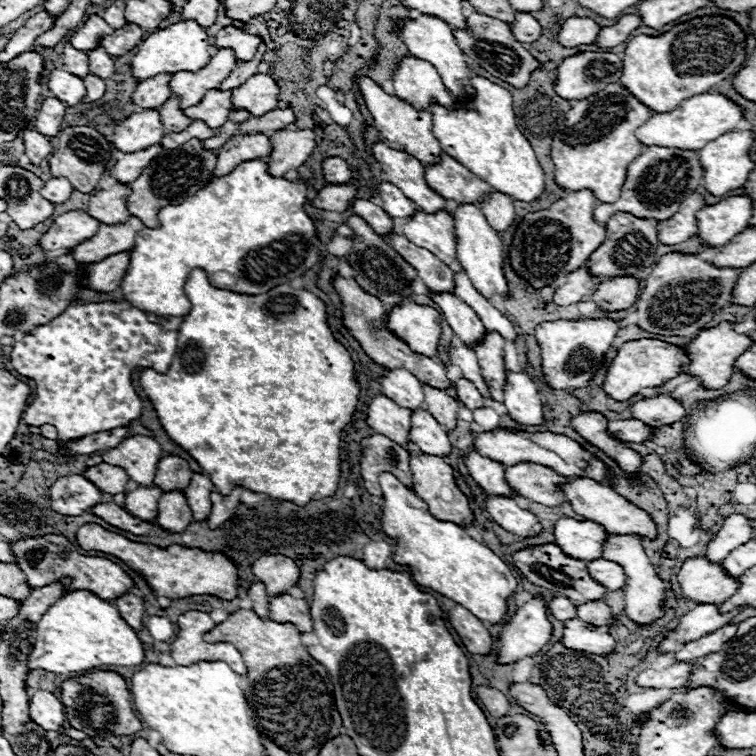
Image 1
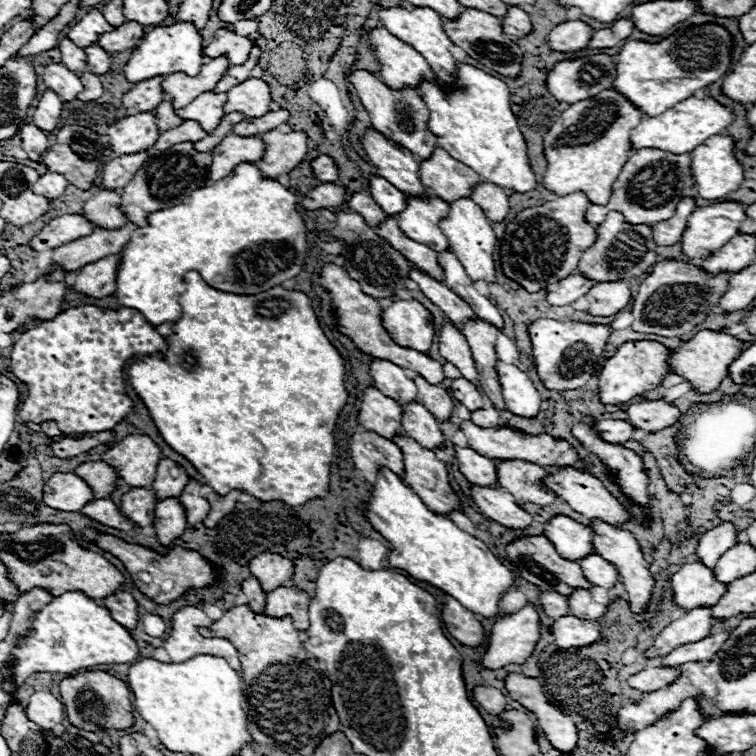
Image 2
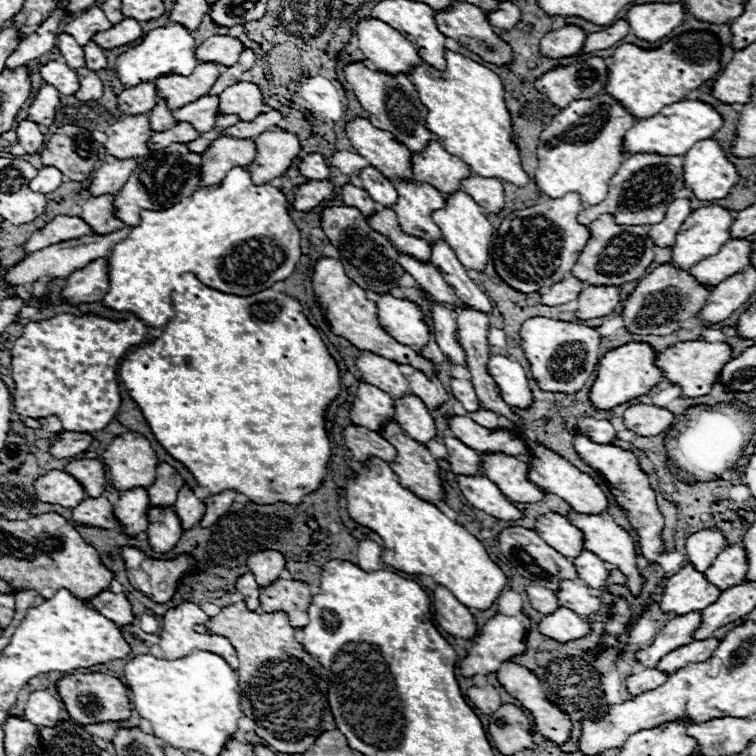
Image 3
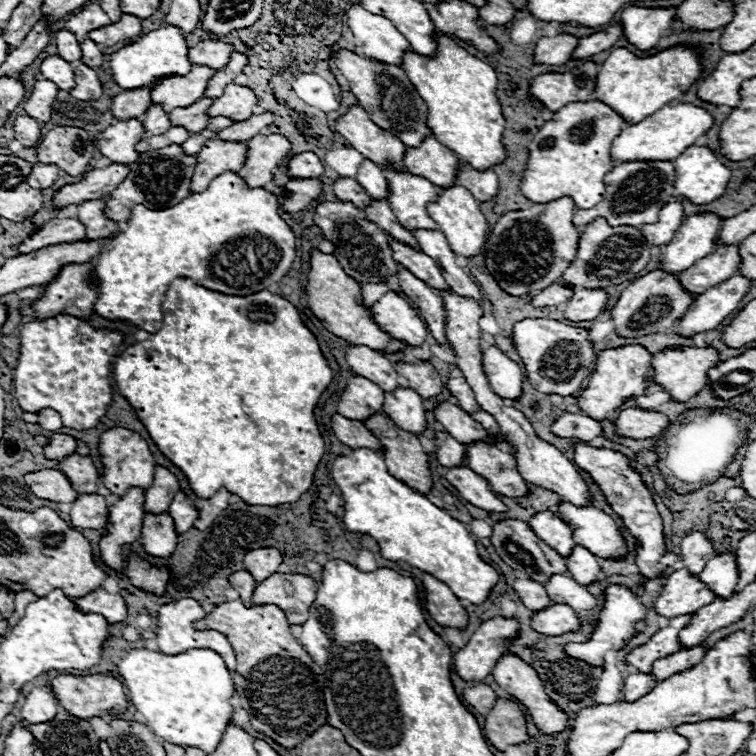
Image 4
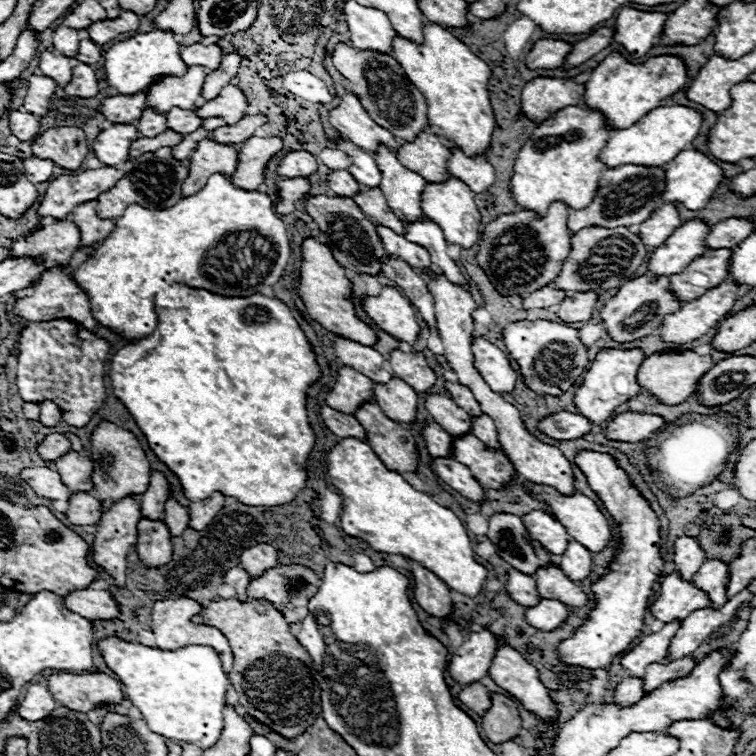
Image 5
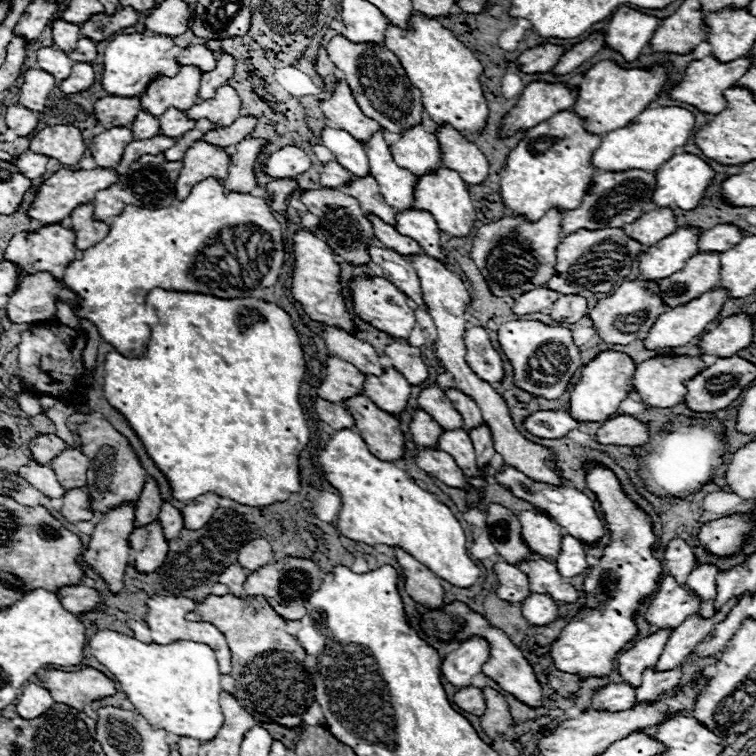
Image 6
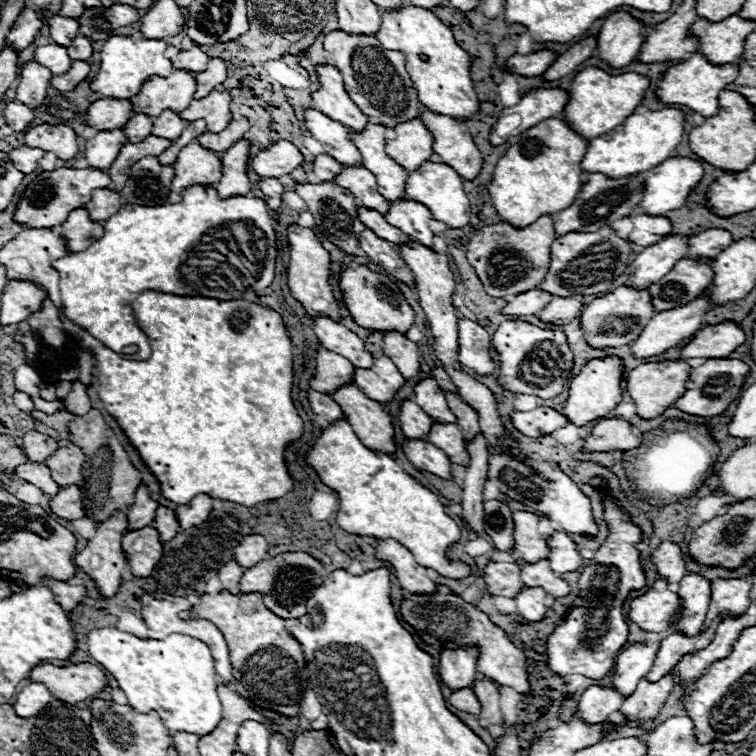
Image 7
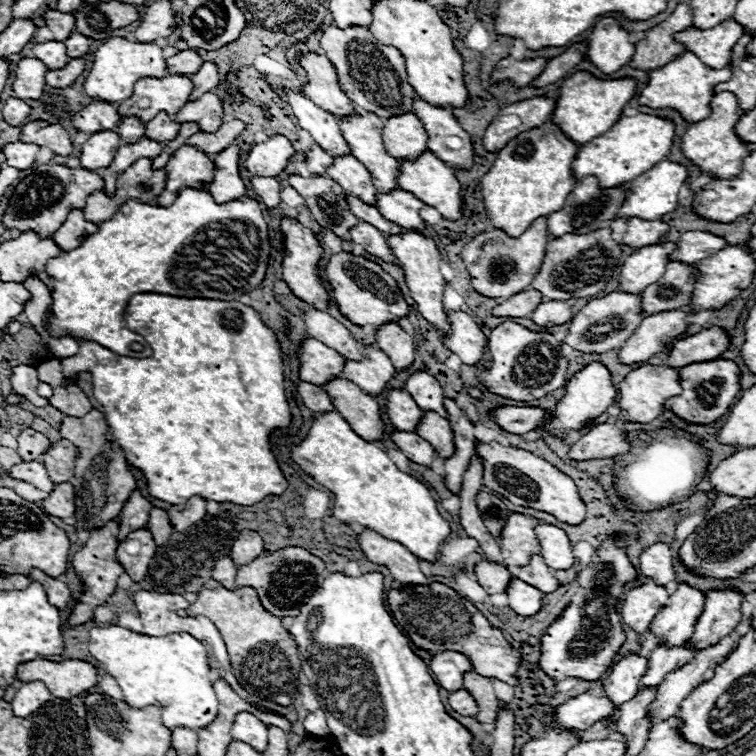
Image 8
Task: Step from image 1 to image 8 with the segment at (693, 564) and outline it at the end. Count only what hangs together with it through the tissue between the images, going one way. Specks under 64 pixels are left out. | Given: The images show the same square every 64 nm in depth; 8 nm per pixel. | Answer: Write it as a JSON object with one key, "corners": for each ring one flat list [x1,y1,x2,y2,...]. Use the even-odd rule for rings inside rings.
{"corners":[[646,580,640,586,630,588,624,594,624,600,620,604,622,622,628,624,636,632,648,632,650,622,654,620,656,612,668,604,670,594,664,586,656,586,654,582]]}

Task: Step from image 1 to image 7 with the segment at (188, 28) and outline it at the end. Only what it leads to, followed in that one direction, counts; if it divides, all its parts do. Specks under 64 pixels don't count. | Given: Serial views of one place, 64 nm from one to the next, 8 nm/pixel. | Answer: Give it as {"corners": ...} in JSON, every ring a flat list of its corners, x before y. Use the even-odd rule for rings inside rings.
{"corners":[[110,36,100,50,100,70,92,78,90,88,104,98,130,98,140,92,142,82,148,76,170,76,174,72,172,62,164,56,166,44,162,40,132,40,128,36]]}

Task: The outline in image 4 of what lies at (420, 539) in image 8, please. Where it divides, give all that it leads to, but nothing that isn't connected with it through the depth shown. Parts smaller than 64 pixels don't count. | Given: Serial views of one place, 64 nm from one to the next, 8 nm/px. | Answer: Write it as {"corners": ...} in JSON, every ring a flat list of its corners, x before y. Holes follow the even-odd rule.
{"corners":[[350,448,350,452,334,458,330,474,346,502,344,526,350,532,372,536,384,558,402,560,412,568,430,572,440,582,448,584,458,598,470,604,486,600,498,580,498,572,478,556,470,532,460,520,432,504,424,494,394,478,378,452,370,448]]}

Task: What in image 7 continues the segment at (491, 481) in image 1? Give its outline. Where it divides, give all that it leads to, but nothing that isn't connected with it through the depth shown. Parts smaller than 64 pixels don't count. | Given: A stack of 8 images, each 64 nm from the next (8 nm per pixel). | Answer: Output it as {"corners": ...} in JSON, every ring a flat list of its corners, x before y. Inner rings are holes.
{"corners":[[412,398,398,402,398,424,404,436,426,438,432,424,430,420,432,418]]}

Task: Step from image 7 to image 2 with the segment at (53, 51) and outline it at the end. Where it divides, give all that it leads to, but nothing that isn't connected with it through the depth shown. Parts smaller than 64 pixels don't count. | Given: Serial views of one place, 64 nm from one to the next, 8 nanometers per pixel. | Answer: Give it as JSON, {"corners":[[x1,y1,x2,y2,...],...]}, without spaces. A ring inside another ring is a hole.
{"corners":[[64,64,44,66,42,80,50,90,54,90,54,92,58,92,58,96,62,96,62,102,70,102,82,92,80,76,72,70,68,70]]}

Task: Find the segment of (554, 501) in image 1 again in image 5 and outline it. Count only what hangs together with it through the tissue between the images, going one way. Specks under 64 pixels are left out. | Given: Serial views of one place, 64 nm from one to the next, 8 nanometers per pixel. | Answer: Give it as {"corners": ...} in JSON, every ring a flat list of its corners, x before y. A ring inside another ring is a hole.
{"corners":[[472,434,454,436,452,444,454,444,454,458,466,464,482,486,500,488,510,482,514,468,500,450,484,448]]}

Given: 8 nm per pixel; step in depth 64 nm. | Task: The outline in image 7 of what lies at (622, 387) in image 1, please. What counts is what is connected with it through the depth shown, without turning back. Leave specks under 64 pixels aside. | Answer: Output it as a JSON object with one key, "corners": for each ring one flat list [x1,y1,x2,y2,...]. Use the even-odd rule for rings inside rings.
{"corners":[[616,356,594,358,588,364,584,364,580,374,576,374,574,380,570,382,570,394,562,408,562,414,568,418,568,422,574,426,584,426,596,418,606,416,608,412,612,412,618,406,618,402,622,400,620,372,622,372,622,364]]}

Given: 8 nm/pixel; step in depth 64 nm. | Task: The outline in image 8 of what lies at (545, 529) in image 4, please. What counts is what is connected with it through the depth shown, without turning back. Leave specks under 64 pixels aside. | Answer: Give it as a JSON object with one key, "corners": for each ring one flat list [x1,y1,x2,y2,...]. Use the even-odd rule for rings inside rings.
{"corners":[[510,512,506,518,506,524,500,532,498,546,504,554,506,566,526,566,530,562,532,554,540,554,540,544,534,536,534,526,538,524,536,518,522,516,516,512]]}

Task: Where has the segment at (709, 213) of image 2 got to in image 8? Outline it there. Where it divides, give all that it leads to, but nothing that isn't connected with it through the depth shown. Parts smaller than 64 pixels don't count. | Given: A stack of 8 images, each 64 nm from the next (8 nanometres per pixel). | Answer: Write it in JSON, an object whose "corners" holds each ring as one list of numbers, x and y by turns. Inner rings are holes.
{"corners":[[674,242,648,246,632,252,624,258,618,276,618,290,628,294,640,294,646,286,662,278,668,264,668,254,676,248]]}

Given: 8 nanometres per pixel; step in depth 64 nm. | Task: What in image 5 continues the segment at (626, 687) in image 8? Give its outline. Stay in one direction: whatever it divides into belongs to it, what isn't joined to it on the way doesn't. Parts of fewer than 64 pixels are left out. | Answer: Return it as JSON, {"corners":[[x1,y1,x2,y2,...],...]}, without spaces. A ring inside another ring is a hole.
{"corners":[[670,622,660,632,644,636,638,646,634,646,628,654,624,654,620,658,622,668,628,670,628,674,634,678,642,678,648,664,664,660,666,650,670,646,670,640,674,638,678,628,680,628,680,622]]}

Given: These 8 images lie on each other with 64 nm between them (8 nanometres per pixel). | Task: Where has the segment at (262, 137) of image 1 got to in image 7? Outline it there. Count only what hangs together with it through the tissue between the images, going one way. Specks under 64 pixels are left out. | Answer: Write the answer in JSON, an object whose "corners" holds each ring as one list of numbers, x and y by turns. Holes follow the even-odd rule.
{"corners":[[196,142,184,146,174,162,174,182,168,202,180,202,182,192,194,184,216,184,222,176,222,162,216,152,202,148]]}

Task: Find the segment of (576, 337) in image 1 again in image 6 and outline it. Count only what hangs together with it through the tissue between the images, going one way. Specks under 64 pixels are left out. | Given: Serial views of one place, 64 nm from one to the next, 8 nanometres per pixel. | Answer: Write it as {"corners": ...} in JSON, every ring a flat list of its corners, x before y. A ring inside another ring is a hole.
{"corners":[[512,320,504,322,498,328,498,344,512,364,512,380,516,388,522,388,530,394,554,400,564,394,574,372,582,366,578,346,572,340,568,328,546,326,534,320]]}

